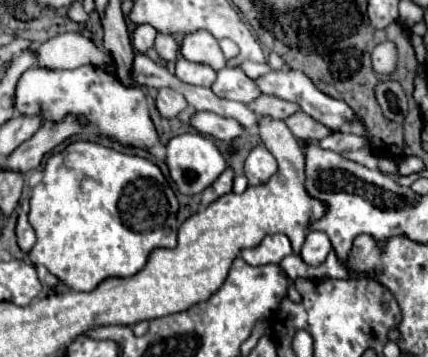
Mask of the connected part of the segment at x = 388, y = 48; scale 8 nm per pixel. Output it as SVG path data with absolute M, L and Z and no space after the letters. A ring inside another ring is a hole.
M382 42L374 48L372 52L372 66L374 72L380 76L390 76L396 70L398 64L398 52L396 52L396 44L392 42Z

